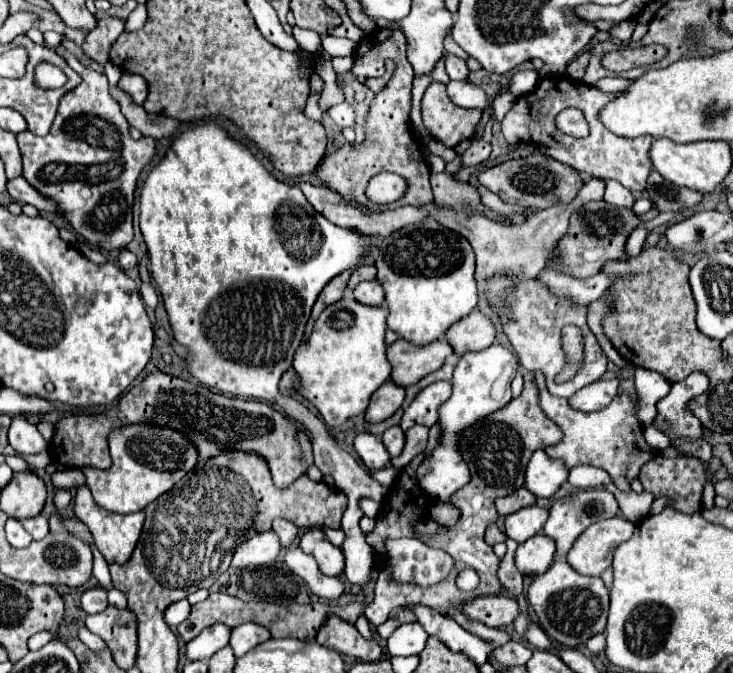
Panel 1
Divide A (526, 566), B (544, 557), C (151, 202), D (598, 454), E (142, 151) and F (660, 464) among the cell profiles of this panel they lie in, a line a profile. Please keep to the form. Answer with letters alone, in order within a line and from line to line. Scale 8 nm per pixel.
A B
C
D
E
F

